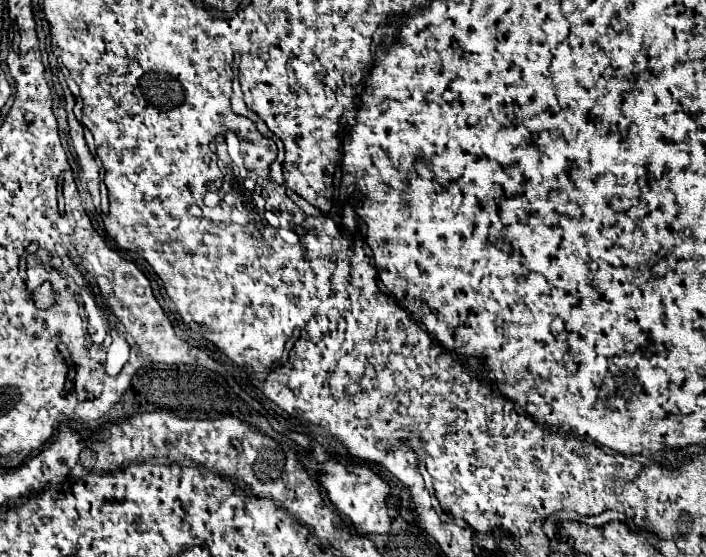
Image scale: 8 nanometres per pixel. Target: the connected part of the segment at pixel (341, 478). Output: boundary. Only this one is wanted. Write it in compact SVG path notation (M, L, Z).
M325 461L321 465L320 483L328 491L328 497L334 503L334 507L340 509L352 521L358 533L368 535L390 531L390 517L386 513L386 495L390 493L390 487L386 485L386 481L382 481L365 465L343 465L336 461Z

